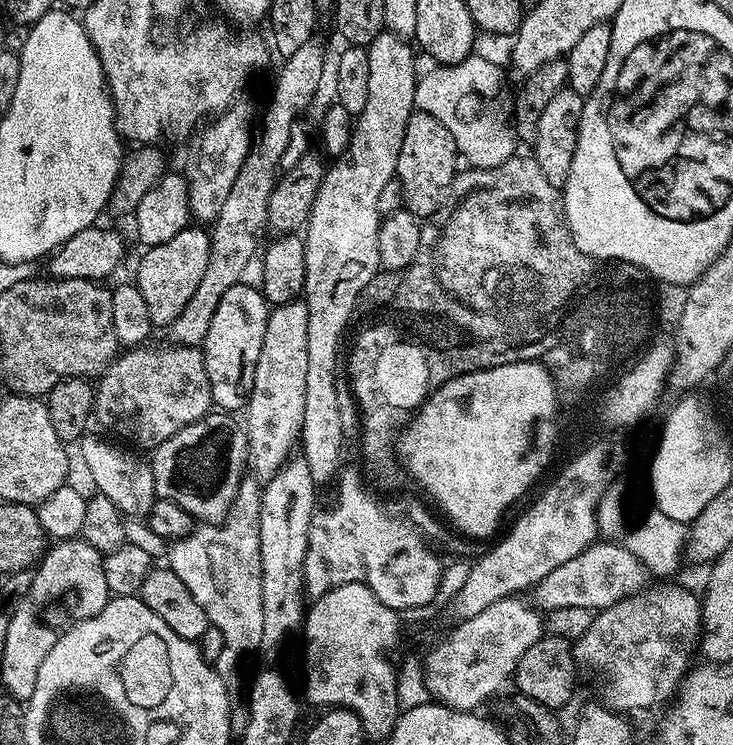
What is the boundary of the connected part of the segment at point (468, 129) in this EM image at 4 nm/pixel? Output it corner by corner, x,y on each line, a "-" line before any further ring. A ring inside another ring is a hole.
473,54
467,56
462,62
457,64
449,64
447,66
433,67
433,72
428,72
419,77
416,82
416,93
414,94
414,102
416,108
421,112
430,114
438,122
442,122
442,126
446,126
446,130
450,130
450,134
456,143
457,153
461,157
464,156
467,162
473,168
492,168
502,166
502,162
506,162
511,156
517,155
518,137
516,129
502,113
496,109
496,99
500,96
500,91
504,88
504,72
492,60
487,60
484,56

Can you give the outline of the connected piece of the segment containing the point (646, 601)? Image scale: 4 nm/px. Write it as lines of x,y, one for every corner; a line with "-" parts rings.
664,582
661,588
645,587
633,596
622,598
609,608
597,611
588,629
572,644
572,656
581,669
589,668
600,679
600,692
607,707
629,714
635,708
652,708
655,704
664,706
675,697
679,687
688,675
690,661
700,635
699,611
702,600
699,595
687,592
676,584

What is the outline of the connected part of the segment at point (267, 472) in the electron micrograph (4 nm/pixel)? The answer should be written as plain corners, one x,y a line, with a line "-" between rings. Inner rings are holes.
303,299
277,304
268,313
262,354
254,366
254,386
246,405
248,412
248,462
261,481
275,476
297,451
302,430
302,410
306,410
306,330
310,326

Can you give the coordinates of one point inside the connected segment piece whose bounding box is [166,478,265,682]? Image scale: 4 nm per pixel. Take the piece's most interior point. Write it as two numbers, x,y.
219,563

